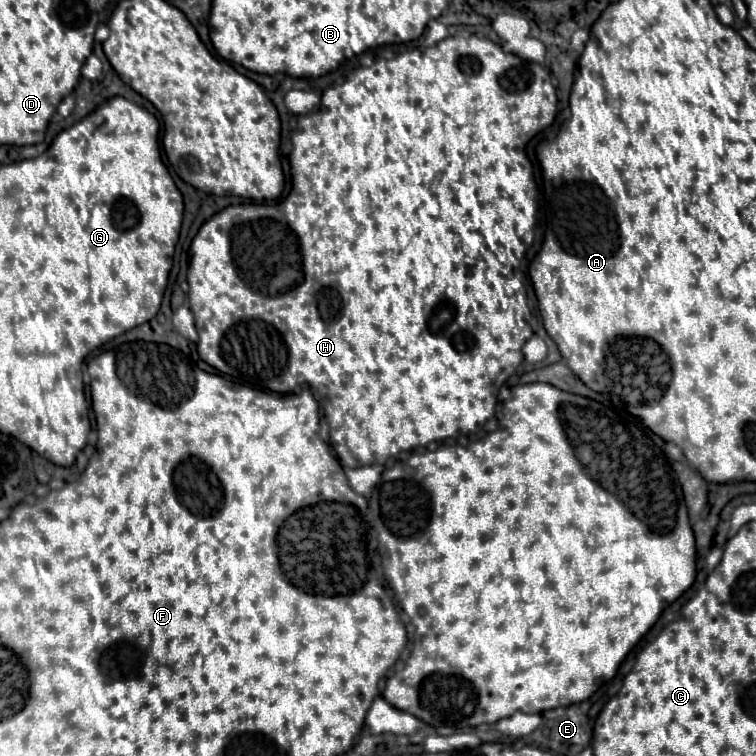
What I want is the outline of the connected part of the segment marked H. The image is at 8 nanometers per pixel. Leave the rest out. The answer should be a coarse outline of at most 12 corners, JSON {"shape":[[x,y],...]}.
{"shape":[[552,75],[330,87],[189,250],[198,355],[344,467],[478,433],[532,337]]}

